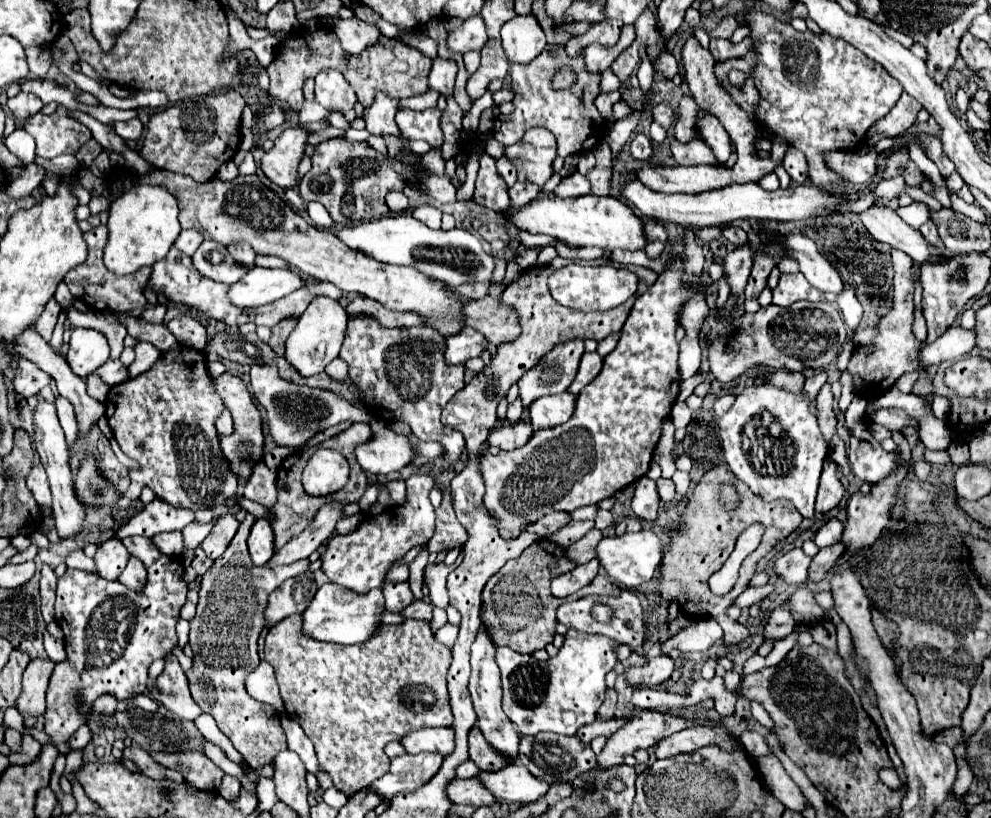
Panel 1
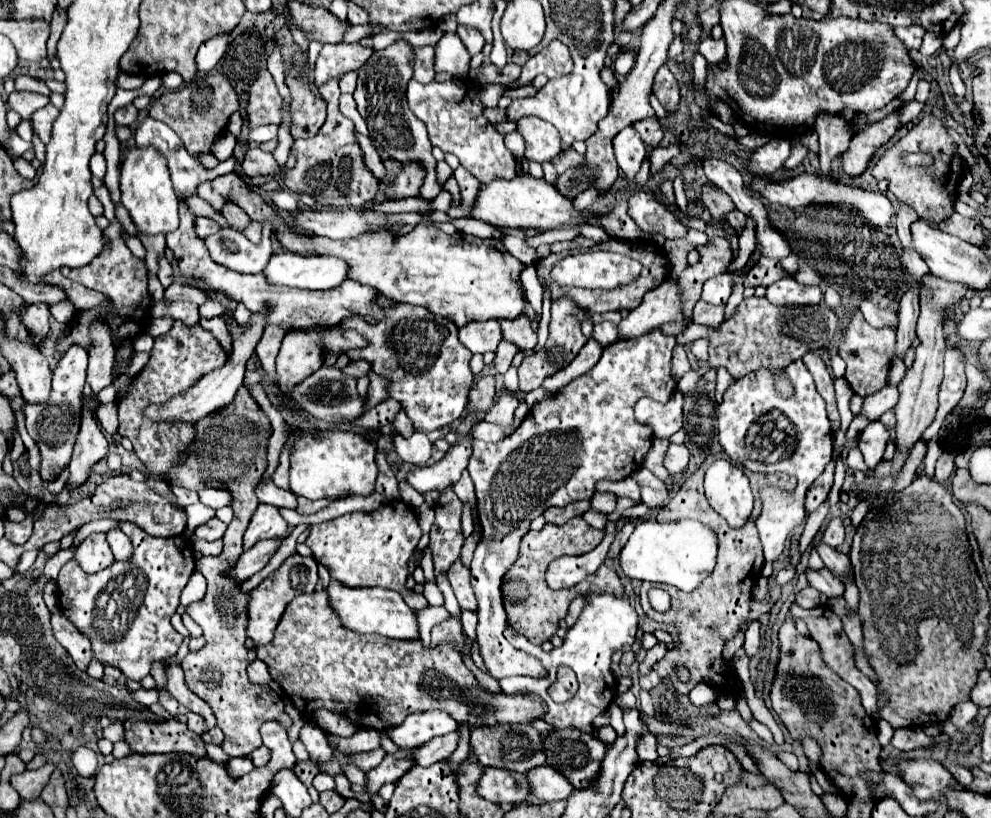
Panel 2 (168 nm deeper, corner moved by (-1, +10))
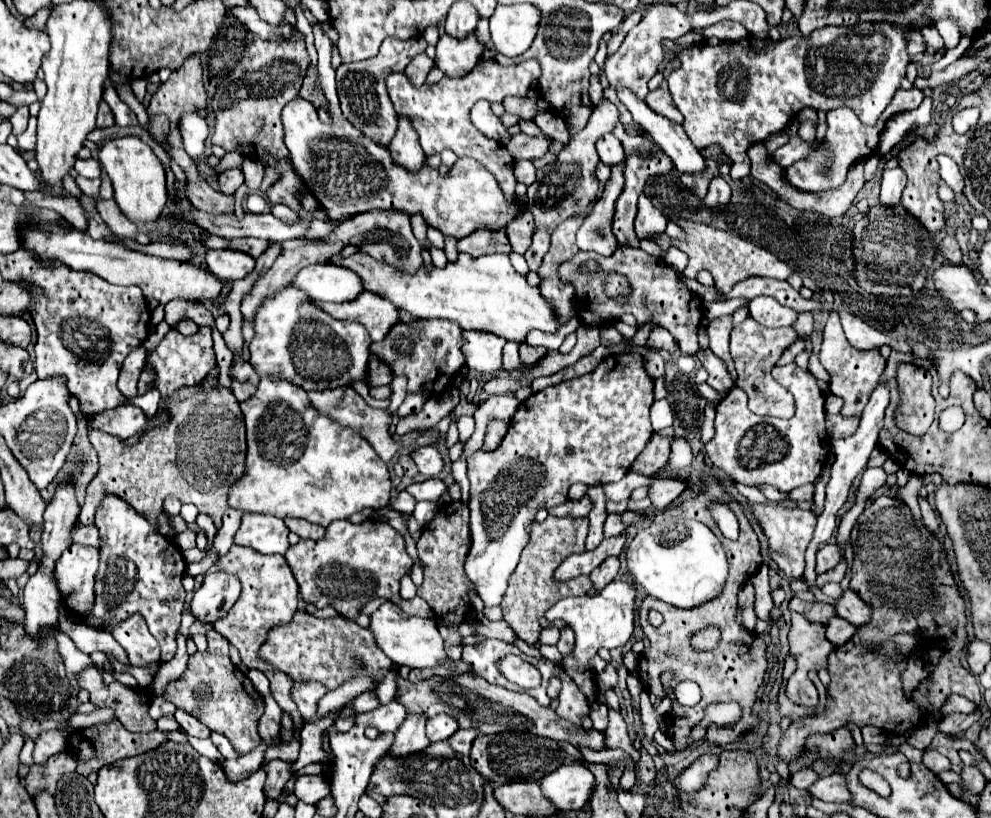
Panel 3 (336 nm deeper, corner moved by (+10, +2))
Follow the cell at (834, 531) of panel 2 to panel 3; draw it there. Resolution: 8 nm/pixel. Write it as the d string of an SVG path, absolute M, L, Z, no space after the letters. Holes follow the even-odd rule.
M824 544L824 546L818 550L818 556L816 556L816 574L830 572L830 570L836 568L842 560L844 560L844 554L838 550L838 546L834 546L834 544Z

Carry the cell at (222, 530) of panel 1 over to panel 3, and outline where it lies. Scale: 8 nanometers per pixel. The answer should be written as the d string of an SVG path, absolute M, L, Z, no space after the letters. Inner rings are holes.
M186 530L186 532L178 534L178 536L174 538L174 542L176 542L176 546L178 546L180 550L188 550L188 548L194 548L194 546L196 546L196 534L194 534L192 530Z

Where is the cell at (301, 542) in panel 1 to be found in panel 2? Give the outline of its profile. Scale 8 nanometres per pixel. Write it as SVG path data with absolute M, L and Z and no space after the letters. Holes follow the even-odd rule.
M279 538L279 542L257 542L251 550L243 552L237 566L231 570L231 576L241 582L251 578L255 572L259 572L271 560L271 556L277 552L277 548L281 546L283 540L285 538Z

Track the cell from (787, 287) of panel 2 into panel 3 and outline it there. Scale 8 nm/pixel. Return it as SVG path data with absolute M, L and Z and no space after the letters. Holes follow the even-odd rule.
M760 296L750 302L750 316L756 322L760 322L762 326L782 328L782 326L792 326L792 322L796 320L798 314L794 310L778 304L774 298Z

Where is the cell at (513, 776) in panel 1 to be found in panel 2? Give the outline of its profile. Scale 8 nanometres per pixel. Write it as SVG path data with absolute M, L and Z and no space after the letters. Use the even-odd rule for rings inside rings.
M537 766L525 774L531 784L531 796L541 802L561 800L573 792L573 786L565 780L565 776L551 766Z

